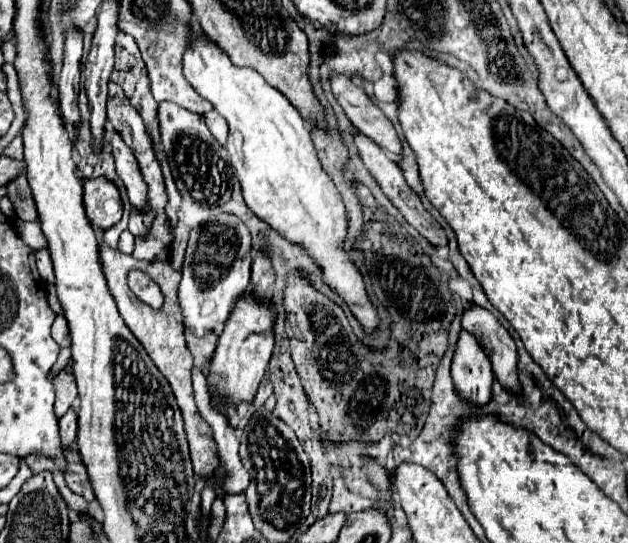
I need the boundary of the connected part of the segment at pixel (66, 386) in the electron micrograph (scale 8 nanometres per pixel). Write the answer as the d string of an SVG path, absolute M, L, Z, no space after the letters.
M59 371L57 377L53 379L55 385L55 409L57 409L57 417L63 417L67 413L67 409L71 407L71 403L77 397L77 387L75 387L75 379L71 373Z

